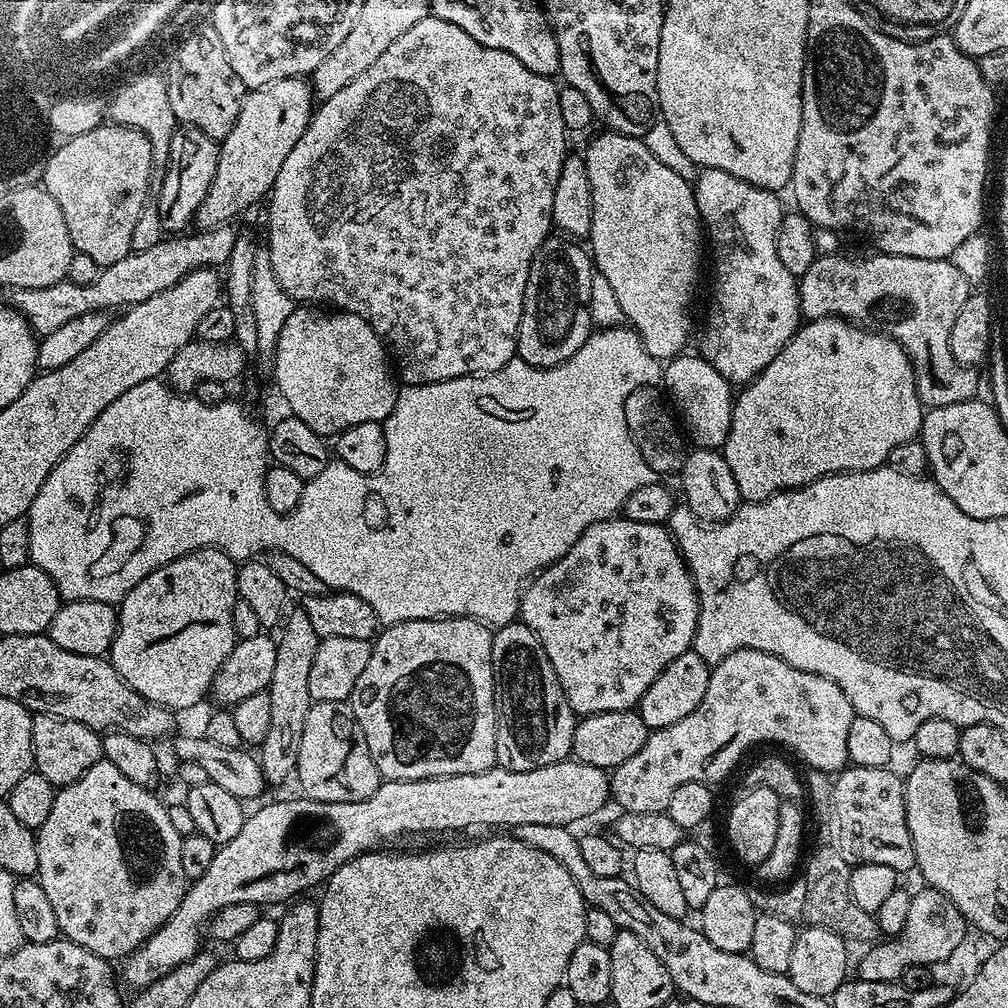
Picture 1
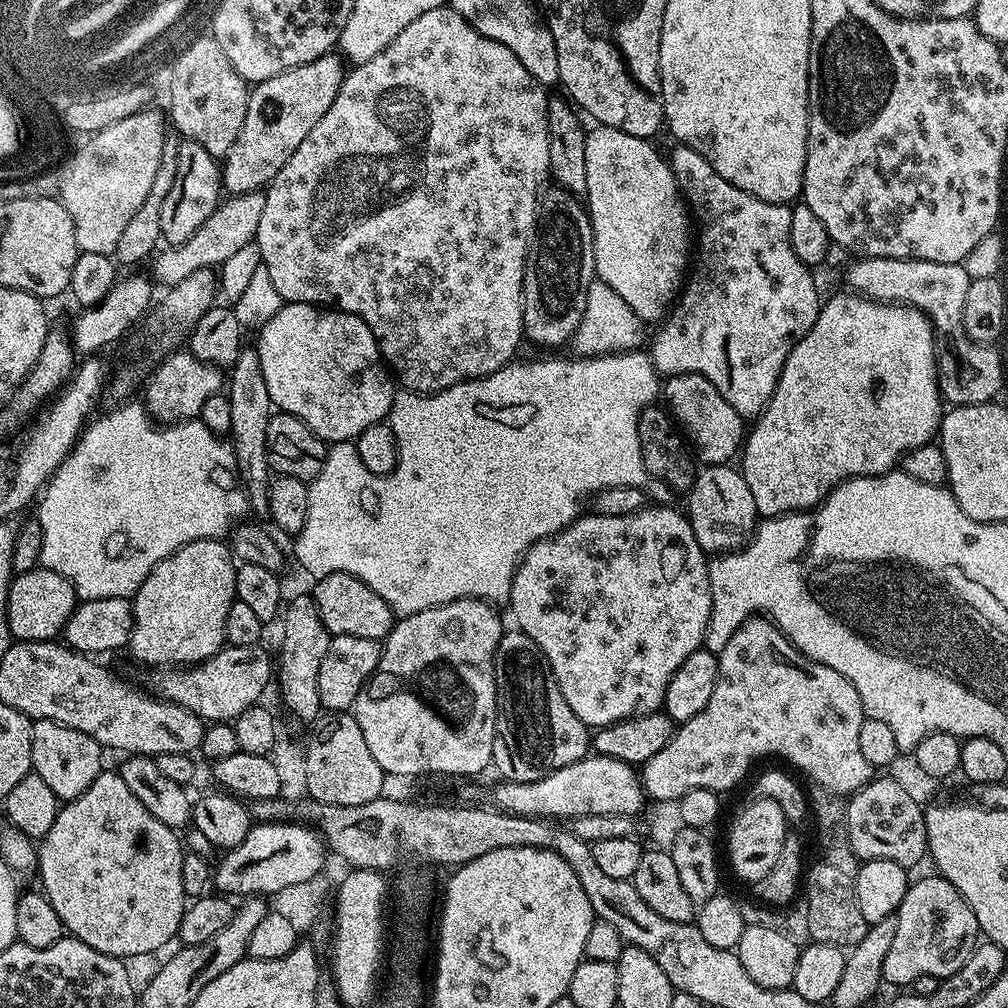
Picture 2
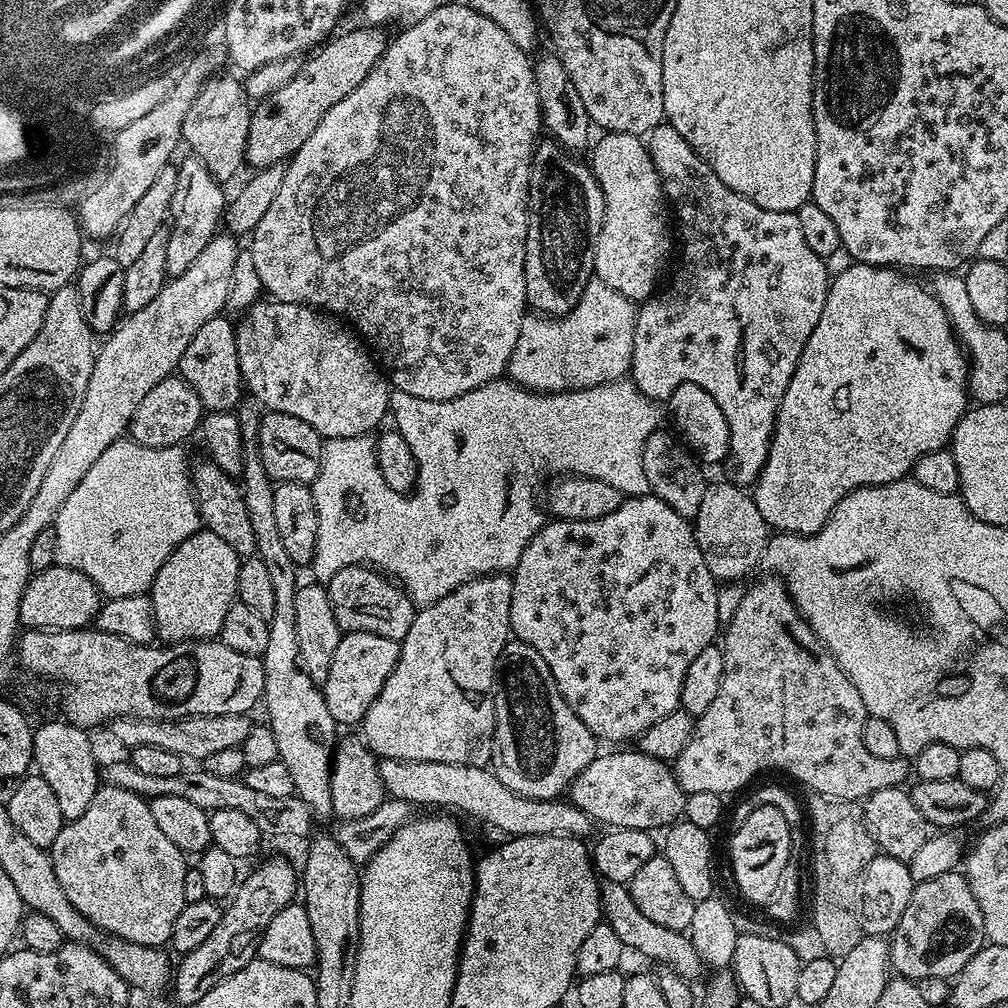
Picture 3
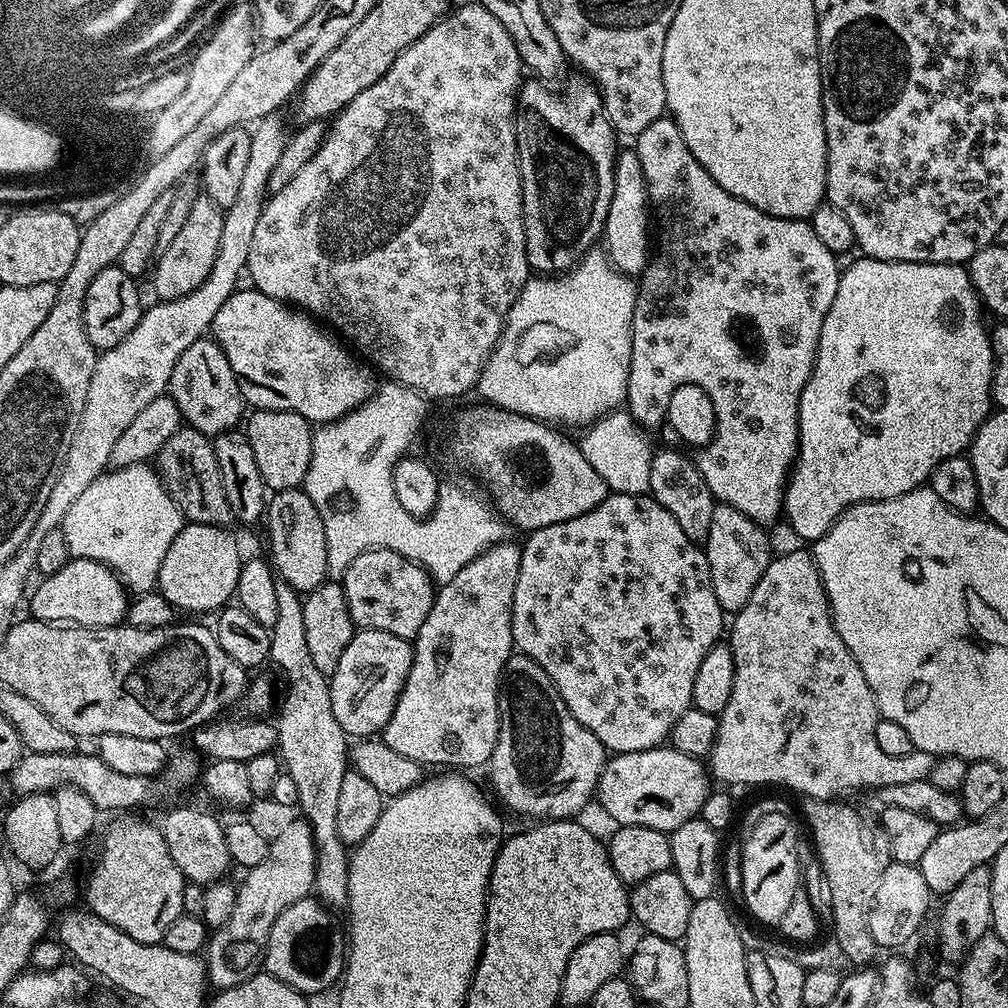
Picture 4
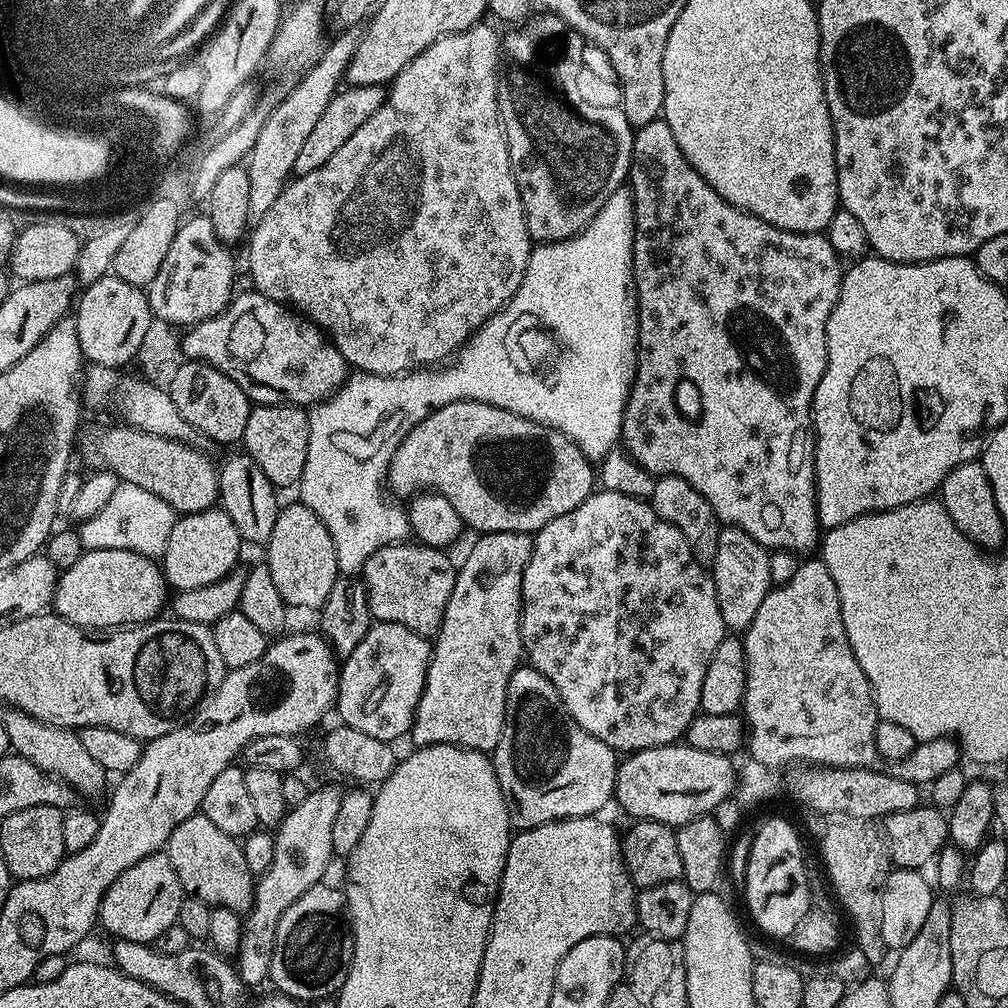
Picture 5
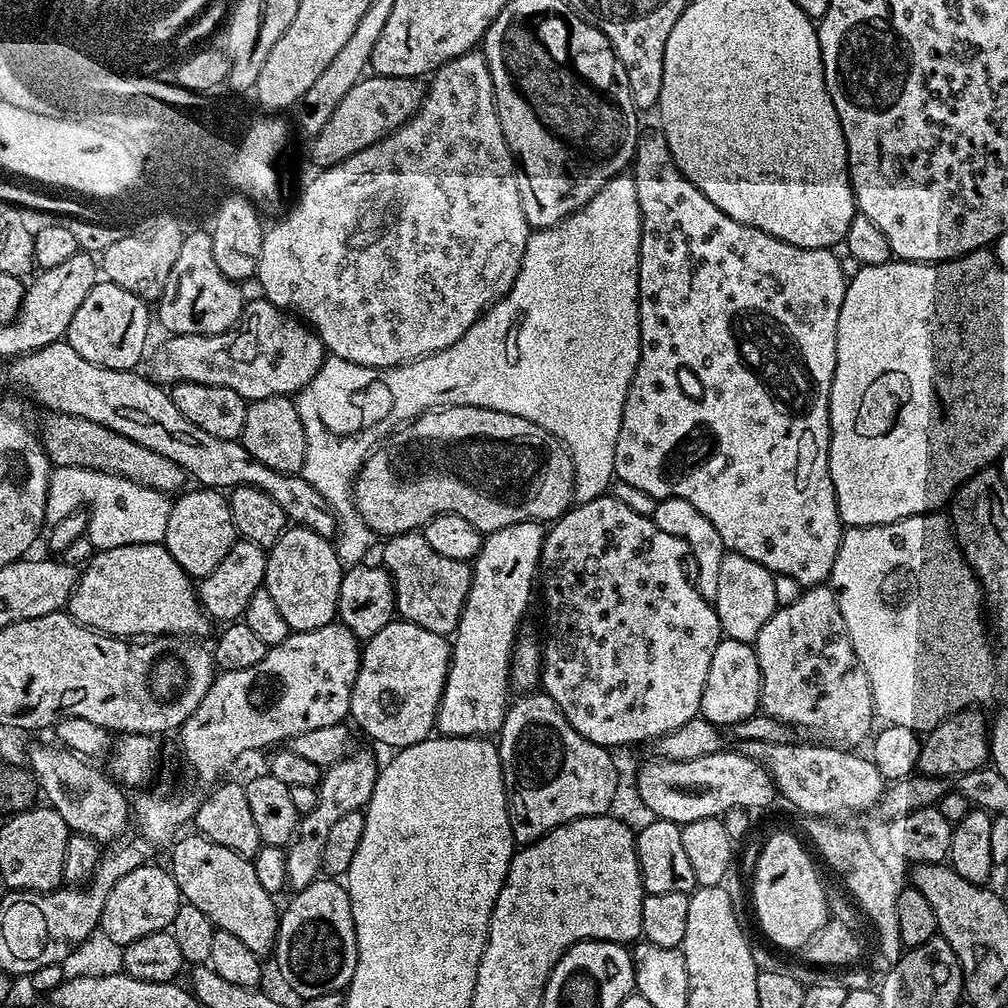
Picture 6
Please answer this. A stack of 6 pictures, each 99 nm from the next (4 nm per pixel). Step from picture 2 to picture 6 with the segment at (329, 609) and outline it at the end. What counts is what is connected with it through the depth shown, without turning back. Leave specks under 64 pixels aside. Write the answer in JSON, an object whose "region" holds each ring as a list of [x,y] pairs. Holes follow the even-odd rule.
{"region":[[[420,530],[389,536],[383,544],[382,567],[392,579],[396,616],[414,622],[414,626],[422,626],[422,630],[434,630],[434,634],[451,637],[460,621],[466,594],[470,594],[472,564],[467,560],[455,560],[438,554]]]}

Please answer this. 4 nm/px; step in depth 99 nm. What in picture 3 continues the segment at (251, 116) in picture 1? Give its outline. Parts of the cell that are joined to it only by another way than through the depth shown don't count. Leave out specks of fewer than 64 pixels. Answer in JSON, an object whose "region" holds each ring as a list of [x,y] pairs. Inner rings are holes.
{"region":[[[380,26],[359,27],[341,36],[333,35],[327,42],[321,43],[307,57],[309,60],[301,63],[290,82],[278,86],[278,90],[263,97],[257,103],[260,105],[252,108],[244,158],[249,165],[253,164],[253,169],[268,168],[272,164],[283,165],[298,151],[302,142],[314,134],[318,122],[326,118],[330,106],[338,106],[338,102],[342,102],[350,90],[358,90],[362,78],[366,78],[378,58],[382,58],[390,43],[389,37],[384,37],[385,29]]]}

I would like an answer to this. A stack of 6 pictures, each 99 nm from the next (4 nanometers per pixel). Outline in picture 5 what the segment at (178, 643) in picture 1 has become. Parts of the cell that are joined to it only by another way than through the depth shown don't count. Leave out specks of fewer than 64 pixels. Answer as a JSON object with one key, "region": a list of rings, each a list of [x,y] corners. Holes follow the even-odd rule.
{"region":[[[217,506],[201,512],[185,512],[170,530],[170,542],[166,542],[162,557],[164,579],[181,592],[210,586],[239,565],[236,563],[240,560],[240,548],[242,541],[238,526],[230,522],[230,514],[226,514],[223,508]]]}

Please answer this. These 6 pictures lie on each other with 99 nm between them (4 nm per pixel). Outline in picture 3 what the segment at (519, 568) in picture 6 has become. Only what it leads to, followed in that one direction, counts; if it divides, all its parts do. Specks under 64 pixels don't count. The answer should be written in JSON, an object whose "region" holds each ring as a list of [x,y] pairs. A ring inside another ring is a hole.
{"region":[[[489,574],[487,576],[477,576],[475,580],[468,580],[462,586],[458,586],[446,598],[434,602],[430,606],[419,609],[406,634],[406,638],[400,641],[400,653],[398,662],[394,670],[390,670],[390,678],[386,678],[386,684],[374,698],[370,710],[366,710],[362,721],[362,739],[368,745],[374,755],[386,760],[409,760],[410,762],[458,762],[459,764],[469,764],[470,766],[484,766],[492,758],[492,735],[496,725],[496,707],[494,698],[496,697],[496,659],[498,654],[502,654],[504,645],[510,639],[510,598],[512,597],[512,576],[508,574]]]}

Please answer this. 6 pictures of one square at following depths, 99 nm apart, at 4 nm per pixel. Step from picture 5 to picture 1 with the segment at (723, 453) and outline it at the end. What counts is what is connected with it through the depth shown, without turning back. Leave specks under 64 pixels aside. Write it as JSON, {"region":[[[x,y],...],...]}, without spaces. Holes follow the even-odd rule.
{"region":[[[700,168],[694,176],[692,193],[707,243],[708,240],[712,243],[712,297],[708,300],[708,317],[704,320],[698,352],[729,384],[743,386],[778,358],[782,346],[790,342],[802,323],[798,280],[782,266],[776,245],[776,231],[785,209],[780,208],[781,197],[777,193],[742,182],[734,174],[726,174],[726,170]]]}

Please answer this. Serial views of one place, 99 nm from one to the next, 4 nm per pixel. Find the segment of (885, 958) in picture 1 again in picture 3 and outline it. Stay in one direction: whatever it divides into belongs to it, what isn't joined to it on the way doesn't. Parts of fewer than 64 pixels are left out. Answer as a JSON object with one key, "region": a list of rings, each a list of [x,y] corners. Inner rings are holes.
{"region":[[[957,870],[938,874],[938,878],[919,881],[913,887],[912,897],[906,906],[906,914],[902,914],[902,922],[890,934],[892,949],[892,972],[896,976],[905,976],[907,980],[921,980],[922,978],[955,978],[978,954],[978,950],[986,943],[982,910],[978,906],[978,898],[974,898],[974,890],[970,890],[970,882],[963,871]]]}

